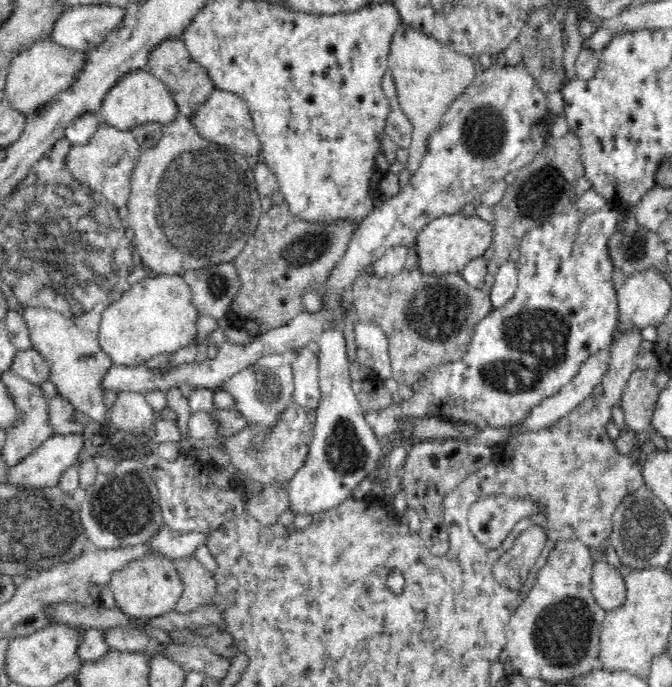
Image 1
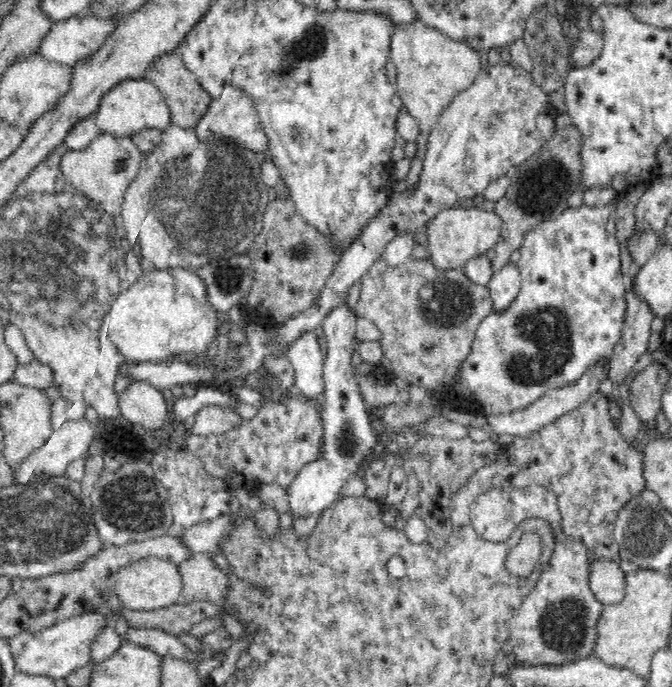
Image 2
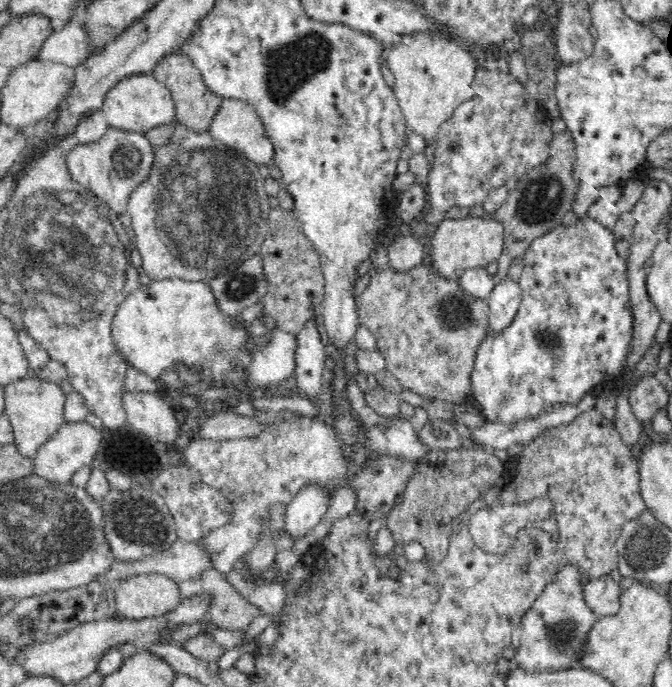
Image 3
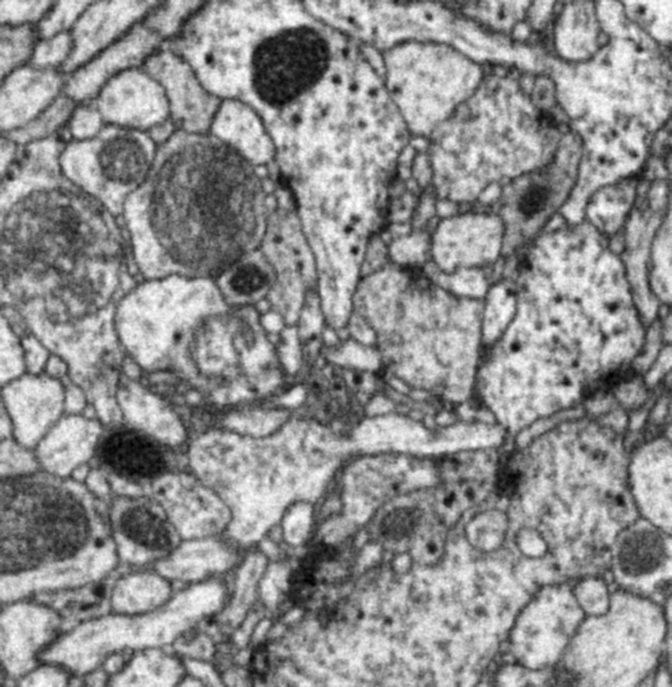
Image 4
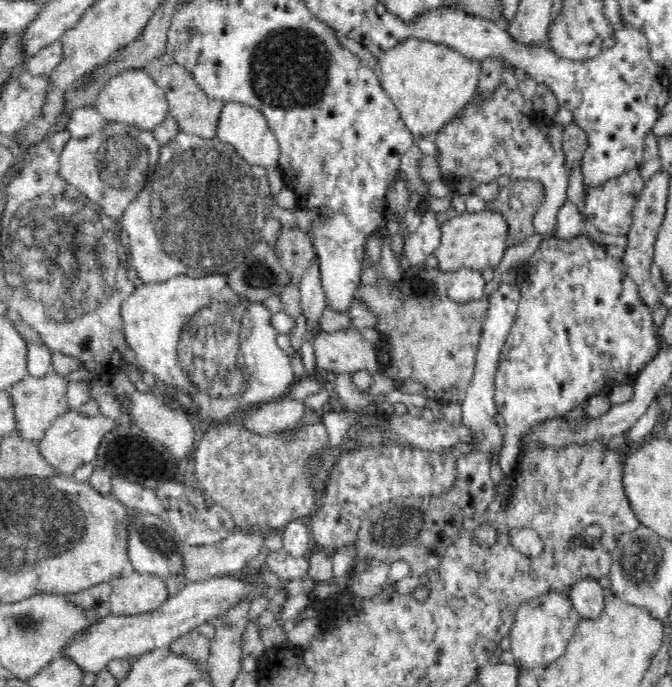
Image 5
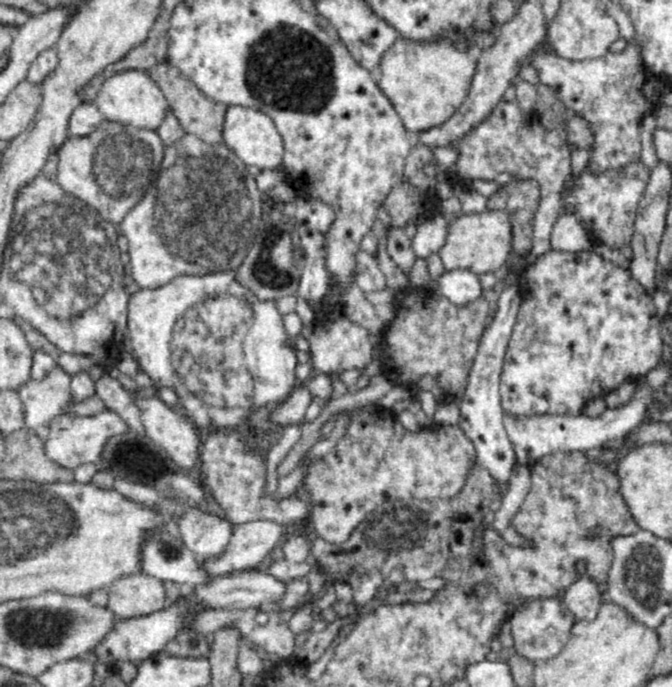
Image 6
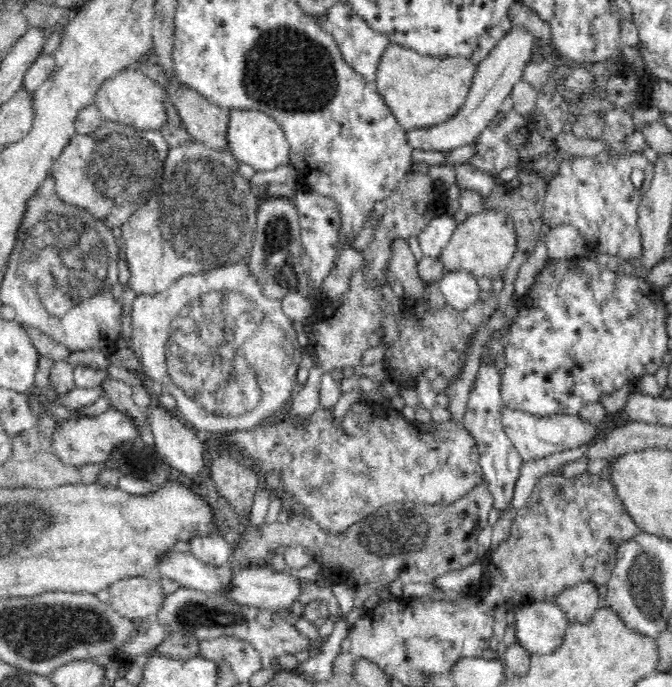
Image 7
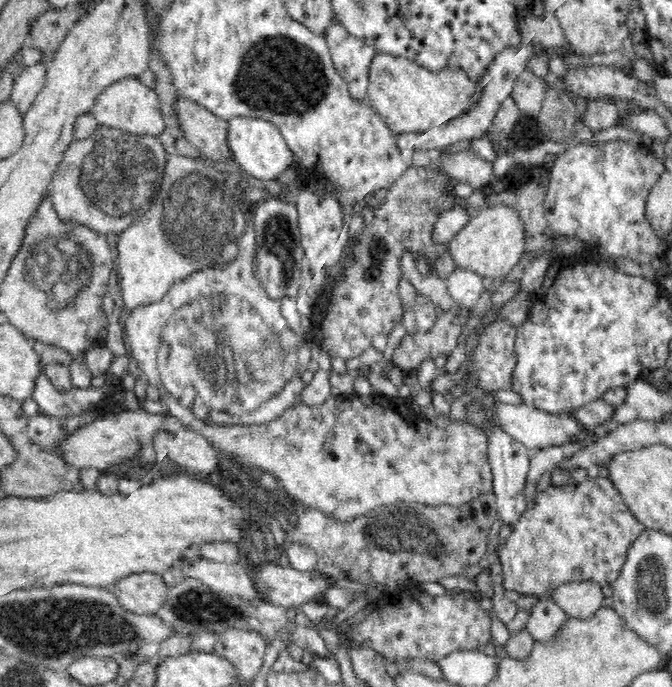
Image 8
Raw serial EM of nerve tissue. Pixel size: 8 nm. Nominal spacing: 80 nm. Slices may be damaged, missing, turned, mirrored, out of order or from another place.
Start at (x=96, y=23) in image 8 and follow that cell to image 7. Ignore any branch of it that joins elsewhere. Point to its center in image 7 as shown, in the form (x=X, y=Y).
(x=117, y=28)

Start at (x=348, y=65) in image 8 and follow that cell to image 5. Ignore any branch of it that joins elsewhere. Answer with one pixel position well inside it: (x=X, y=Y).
(x=617, y=97)

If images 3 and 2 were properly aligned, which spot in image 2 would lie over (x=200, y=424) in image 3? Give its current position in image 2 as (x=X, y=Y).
(x=200, y=414)

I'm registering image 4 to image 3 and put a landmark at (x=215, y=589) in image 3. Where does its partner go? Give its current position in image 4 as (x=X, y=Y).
(x=211, y=586)

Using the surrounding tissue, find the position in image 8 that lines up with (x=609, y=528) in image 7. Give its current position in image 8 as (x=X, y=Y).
(x=614, y=523)

